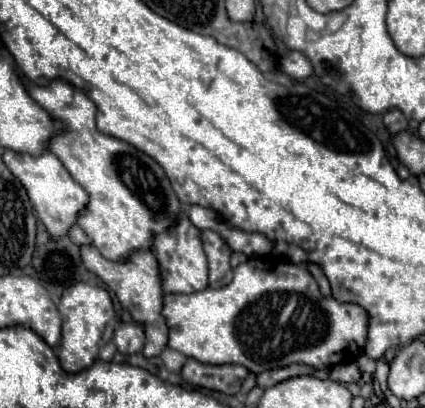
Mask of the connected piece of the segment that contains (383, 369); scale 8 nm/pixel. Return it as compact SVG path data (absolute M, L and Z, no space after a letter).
M377 360L377 372L375 372L375 378L377 382L381 384L381 390L387 392L387 374L389 374L389 362L387 360Z

